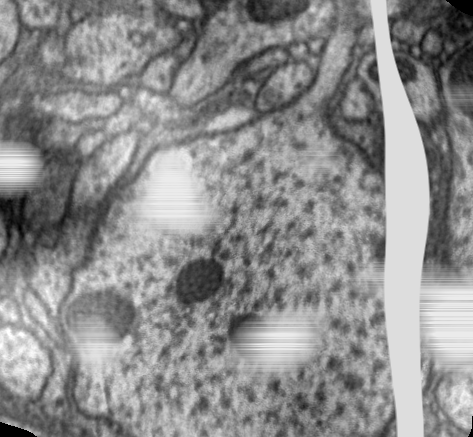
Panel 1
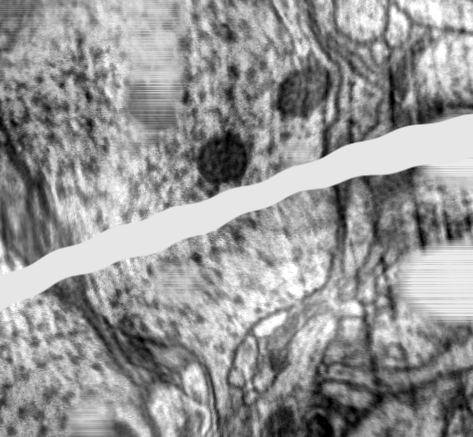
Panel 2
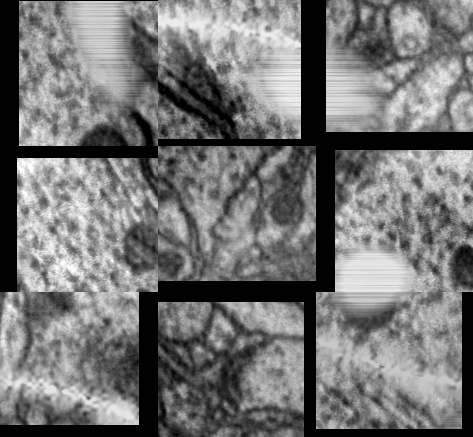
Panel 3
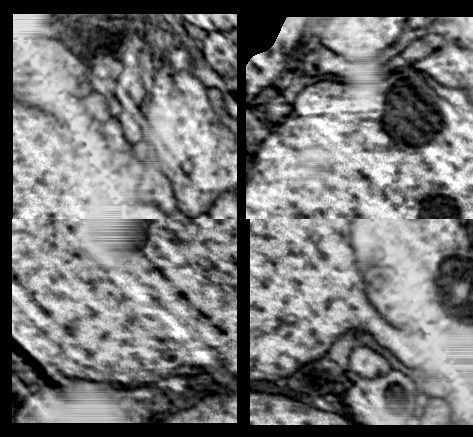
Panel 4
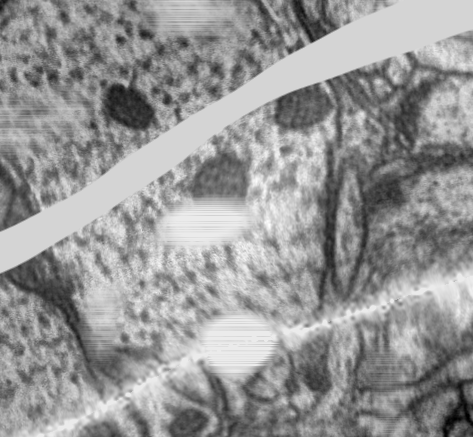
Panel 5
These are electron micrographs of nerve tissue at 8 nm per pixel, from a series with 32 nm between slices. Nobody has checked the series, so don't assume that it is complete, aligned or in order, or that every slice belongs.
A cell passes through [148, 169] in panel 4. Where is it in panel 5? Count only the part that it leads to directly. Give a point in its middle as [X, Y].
[368, 335]

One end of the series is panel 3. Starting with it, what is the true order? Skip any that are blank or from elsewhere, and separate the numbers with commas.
3, 5, 2, 1, 4

